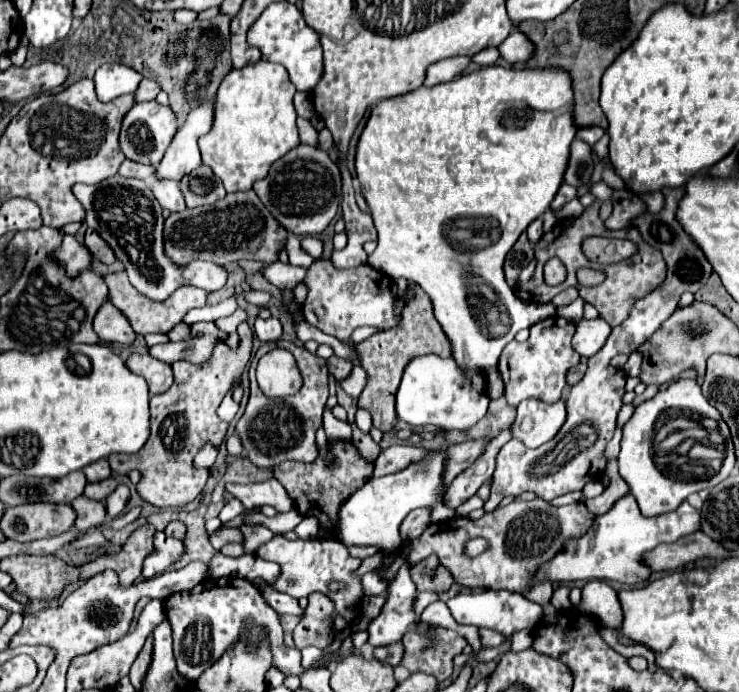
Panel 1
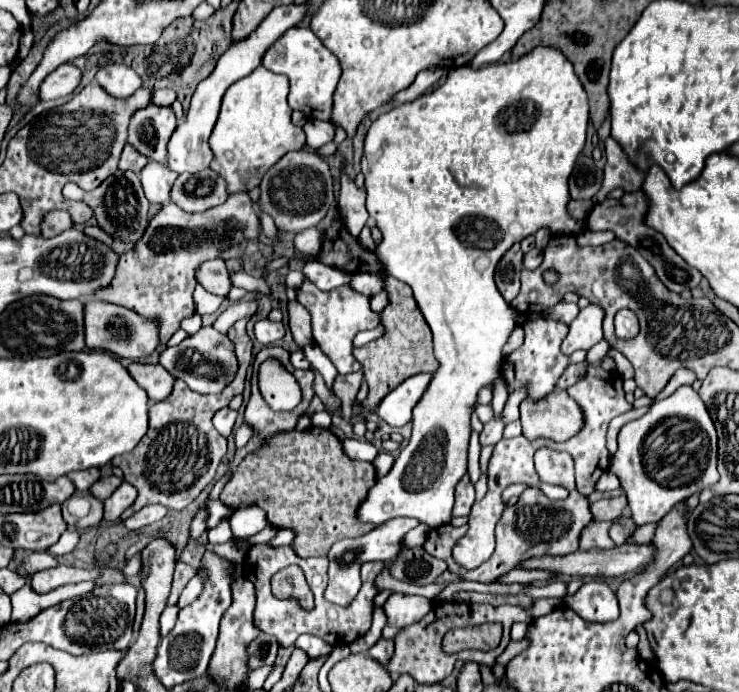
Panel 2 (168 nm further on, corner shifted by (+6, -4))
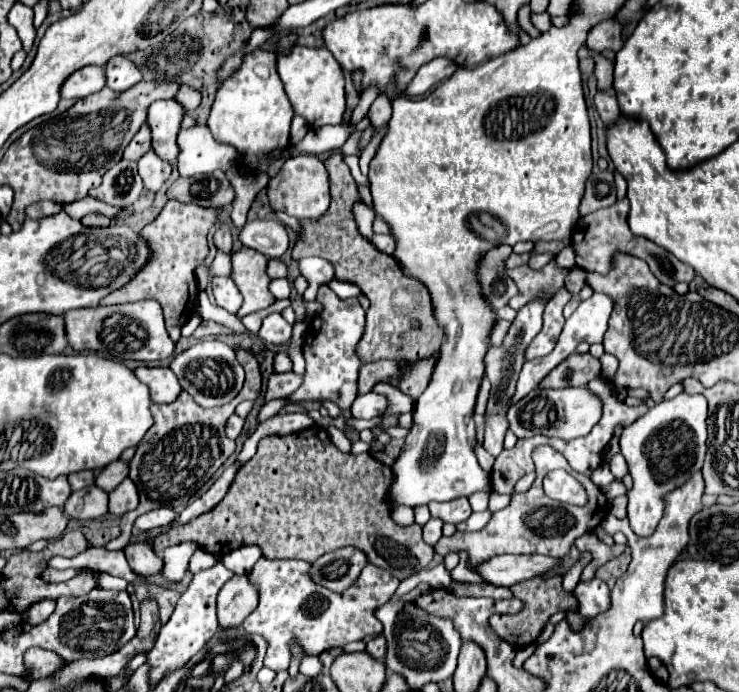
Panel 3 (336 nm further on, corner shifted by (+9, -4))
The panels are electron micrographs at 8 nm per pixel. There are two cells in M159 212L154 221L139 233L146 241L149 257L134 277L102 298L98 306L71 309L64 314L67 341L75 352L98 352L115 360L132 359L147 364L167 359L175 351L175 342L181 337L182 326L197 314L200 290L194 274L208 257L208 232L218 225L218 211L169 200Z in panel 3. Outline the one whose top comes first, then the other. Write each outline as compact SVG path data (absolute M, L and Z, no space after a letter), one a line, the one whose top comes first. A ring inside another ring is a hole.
M169 200L159 212L154 221L139 233L149 249L146 264L135 272L128 283L102 298L99 305L110 306L149 299L158 301L162 306L165 329L170 339L176 342L181 337L182 326L197 314L200 290L194 274L208 257L208 232L218 225L218 211Z
M152 299L110 306L82 307L64 314L66 337L75 352L98 352L115 360L135 360L147 364L167 359L175 351L165 329L162 306Z

